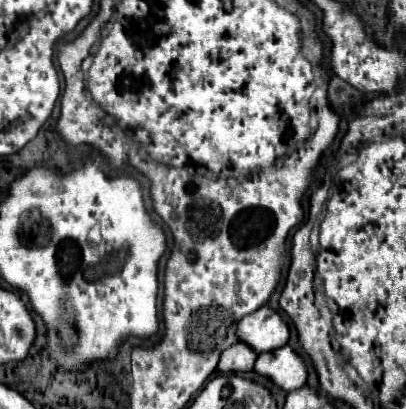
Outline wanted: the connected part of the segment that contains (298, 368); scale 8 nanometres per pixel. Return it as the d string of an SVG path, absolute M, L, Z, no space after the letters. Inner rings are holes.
M290 345L258 355L254 369L256 373L270 377L284 391L294 391L304 387L308 379L304 359Z

